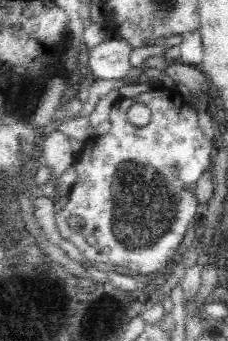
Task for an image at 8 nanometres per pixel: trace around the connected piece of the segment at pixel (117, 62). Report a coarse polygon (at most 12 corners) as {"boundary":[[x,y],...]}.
{"boundary":[[115,36],[89,51],[93,78],[127,81],[133,48]]}

